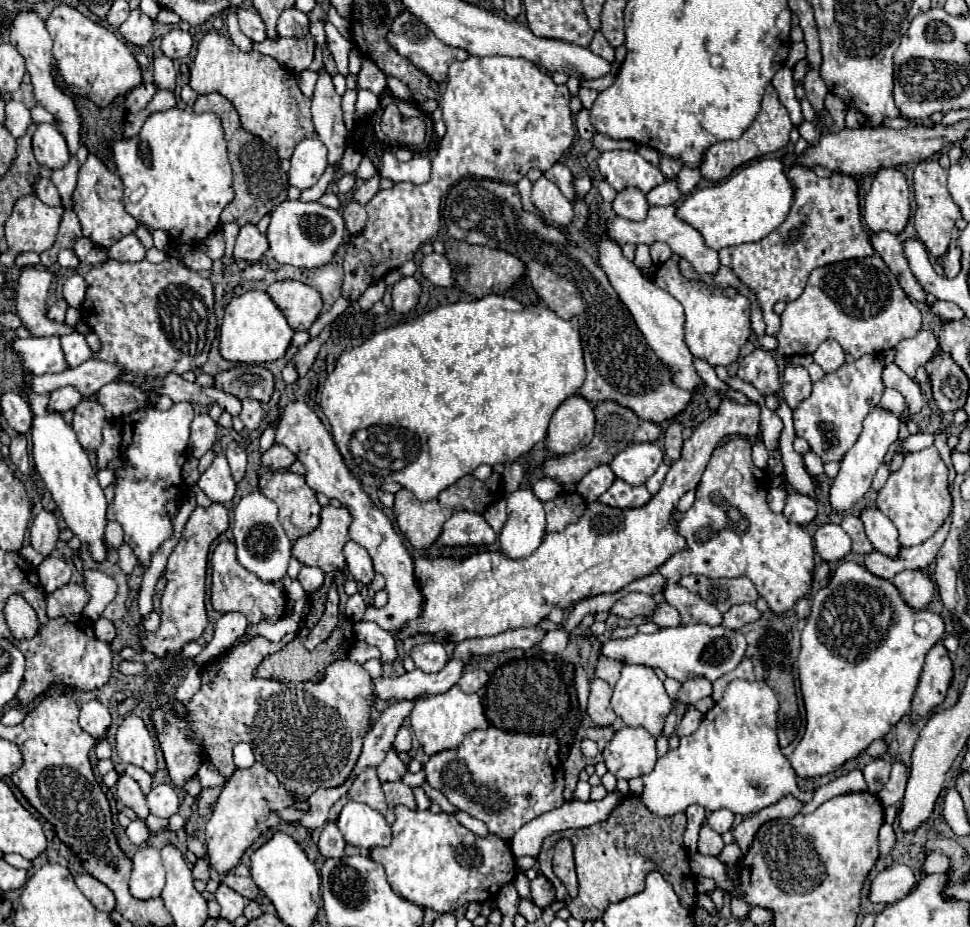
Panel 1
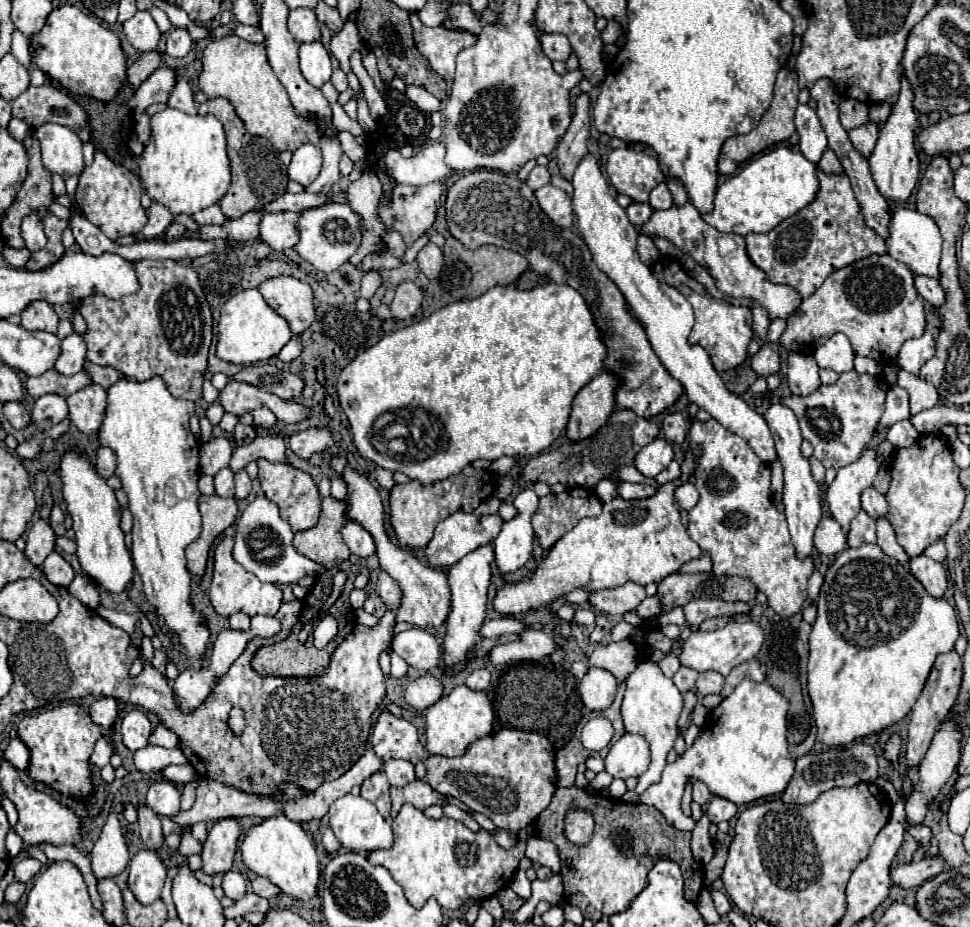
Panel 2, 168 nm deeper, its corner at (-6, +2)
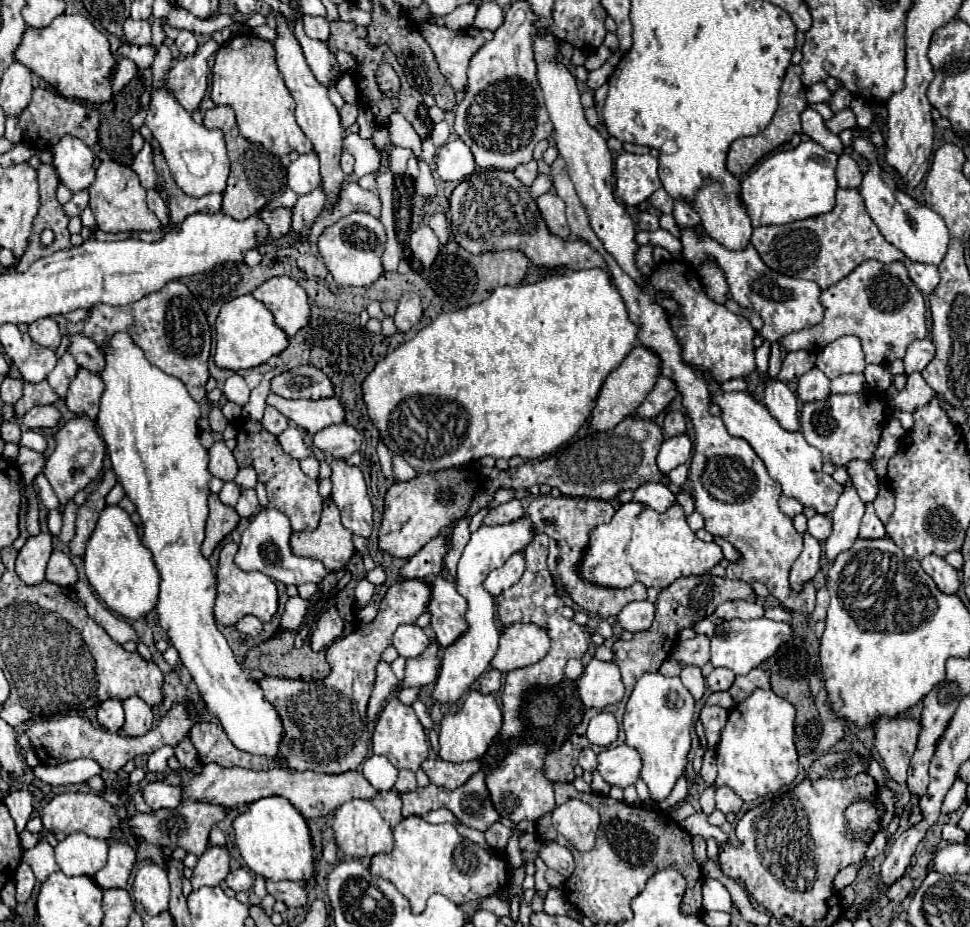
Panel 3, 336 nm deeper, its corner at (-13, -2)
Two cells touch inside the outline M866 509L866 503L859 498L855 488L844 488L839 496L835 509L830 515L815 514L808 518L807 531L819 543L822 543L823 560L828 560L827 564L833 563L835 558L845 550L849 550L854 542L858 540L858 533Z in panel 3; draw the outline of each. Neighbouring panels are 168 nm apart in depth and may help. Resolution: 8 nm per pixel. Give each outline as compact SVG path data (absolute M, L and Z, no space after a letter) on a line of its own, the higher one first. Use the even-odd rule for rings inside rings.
M844 488L835 509L829 515L832 532L822 545L823 560L827 558L827 564L833 563L841 552L849 550L858 540L865 509L866 503L859 498L855 488Z
M815 514L808 518L807 531L819 543L824 544L832 532L832 520L828 515Z

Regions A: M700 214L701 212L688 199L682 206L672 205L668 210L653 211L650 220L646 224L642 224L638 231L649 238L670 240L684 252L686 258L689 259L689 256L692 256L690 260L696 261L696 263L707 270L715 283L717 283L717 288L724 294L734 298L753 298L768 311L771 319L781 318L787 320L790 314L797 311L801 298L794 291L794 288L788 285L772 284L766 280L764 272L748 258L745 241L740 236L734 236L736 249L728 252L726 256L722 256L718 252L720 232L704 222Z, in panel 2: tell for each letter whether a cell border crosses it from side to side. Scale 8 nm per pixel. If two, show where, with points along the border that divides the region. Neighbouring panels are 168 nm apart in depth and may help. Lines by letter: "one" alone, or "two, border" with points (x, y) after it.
A: one

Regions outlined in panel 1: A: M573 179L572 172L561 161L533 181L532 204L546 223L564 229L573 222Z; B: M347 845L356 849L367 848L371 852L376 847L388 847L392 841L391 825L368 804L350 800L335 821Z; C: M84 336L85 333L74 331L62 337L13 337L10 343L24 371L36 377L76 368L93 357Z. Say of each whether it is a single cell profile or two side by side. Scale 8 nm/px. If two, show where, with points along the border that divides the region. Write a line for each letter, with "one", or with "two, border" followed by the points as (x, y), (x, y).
A: two, border (543, 176), (549, 179), (572, 202)
B: one
C: two, border (60, 337), (63, 358), (68, 368)

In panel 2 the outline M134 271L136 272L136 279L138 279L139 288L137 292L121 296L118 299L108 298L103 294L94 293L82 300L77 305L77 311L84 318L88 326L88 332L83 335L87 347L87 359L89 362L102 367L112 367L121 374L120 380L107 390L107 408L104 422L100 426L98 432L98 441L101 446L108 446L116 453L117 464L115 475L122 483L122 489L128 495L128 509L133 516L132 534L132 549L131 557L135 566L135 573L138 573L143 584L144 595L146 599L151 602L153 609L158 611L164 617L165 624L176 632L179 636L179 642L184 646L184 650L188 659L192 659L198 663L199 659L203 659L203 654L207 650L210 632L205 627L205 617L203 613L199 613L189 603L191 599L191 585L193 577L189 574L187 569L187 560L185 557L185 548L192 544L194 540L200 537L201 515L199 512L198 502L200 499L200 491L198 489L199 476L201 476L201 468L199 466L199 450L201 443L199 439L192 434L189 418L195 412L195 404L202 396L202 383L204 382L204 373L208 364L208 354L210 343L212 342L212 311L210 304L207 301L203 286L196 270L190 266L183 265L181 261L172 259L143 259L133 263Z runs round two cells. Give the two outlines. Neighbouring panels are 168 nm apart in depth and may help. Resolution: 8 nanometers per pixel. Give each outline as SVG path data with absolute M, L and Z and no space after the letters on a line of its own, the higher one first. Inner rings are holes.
M143 259L133 263L133 267L139 284L137 292L121 296L121 298L118 299L112 299L103 296L103 294L94 293L91 294L91 296L80 300L77 305L77 311L79 311L79 314L84 318L84 321L88 326L88 332L83 335L87 347L87 359L89 362L98 366L112 367L121 374L121 377L126 378L127 380L133 380L134 382L145 382L157 377L163 381L163 384L166 385L167 391L170 392L170 395L173 396L173 398L196 402L198 398L202 396L202 383L204 382L204 373L206 372L206 366L208 364L208 349L210 348L210 343L213 338L212 311L210 304L207 301L200 278L194 268L183 265L181 261L172 259Z
M120 377L120 380L107 390L107 408L104 422L98 432L101 446L108 446L116 453L115 475L128 495L128 509L133 516L131 557L143 584L144 595L153 609L164 617L165 624L176 632L184 646L188 659L198 663L207 650L210 632L205 627L205 617L189 603L193 577L187 569L185 548L200 537L201 515L198 502L198 489L201 468L199 450L201 443L192 434L189 418L195 412L194 402L173 398L166 385L157 377L145 382L134 382Z

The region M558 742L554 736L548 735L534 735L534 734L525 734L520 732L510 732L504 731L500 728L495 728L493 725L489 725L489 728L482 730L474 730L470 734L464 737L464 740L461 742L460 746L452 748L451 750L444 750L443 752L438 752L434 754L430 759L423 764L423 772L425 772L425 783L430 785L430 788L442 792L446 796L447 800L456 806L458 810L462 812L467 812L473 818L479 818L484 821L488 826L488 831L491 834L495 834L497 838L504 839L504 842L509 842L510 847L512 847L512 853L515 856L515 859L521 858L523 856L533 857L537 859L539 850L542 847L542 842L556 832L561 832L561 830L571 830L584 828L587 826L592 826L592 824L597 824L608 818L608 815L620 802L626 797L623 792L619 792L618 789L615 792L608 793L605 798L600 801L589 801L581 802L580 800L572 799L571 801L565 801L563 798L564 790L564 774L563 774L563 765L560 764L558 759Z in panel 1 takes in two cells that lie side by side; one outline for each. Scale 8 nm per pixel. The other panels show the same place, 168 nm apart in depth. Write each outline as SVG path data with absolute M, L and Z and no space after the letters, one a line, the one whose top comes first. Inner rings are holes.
M489 725L489 728L470 732L470 734L464 737L460 746L452 748L451 750L438 752L438 754L431 756L430 759L423 764L424 768L422 771L425 772L425 783L428 783L430 788L434 788L434 790L442 792L442 794L446 796L447 800L449 800L453 806L456 806L458 810L467 812L473 818L479 818L484 821L491 834L495 834L497 838L504 839L504 842L510 843L514 834L516 834L516 832L518 832L526 822L530 822L530 820L538 818L541 814L548 813L550 810L555 810L555 808L560 808L560 806L564 805L564 774L563 765L560 764L560 760L558 759L558 750L558 742L554 736L504 731L500 728L495 728L493 725Z
M617 789L615 792L608 793L608 795L600 801L581 802L576 799L564 801L564 805L560 806L560 808L550 810L550 812L541 814L538 818L530 820L530 822L526 822L526 824L514 834L514 837L512 837L509 843L510 847L512 847L512 853L515 859L523 856L537 859L539 850L542 847L542 842L545 838L556 832L561 832L561 830L584 828L605 820L608 818L610 812L620 804L624 797L626 797L626 795L623 794L623 792L619 792Z

